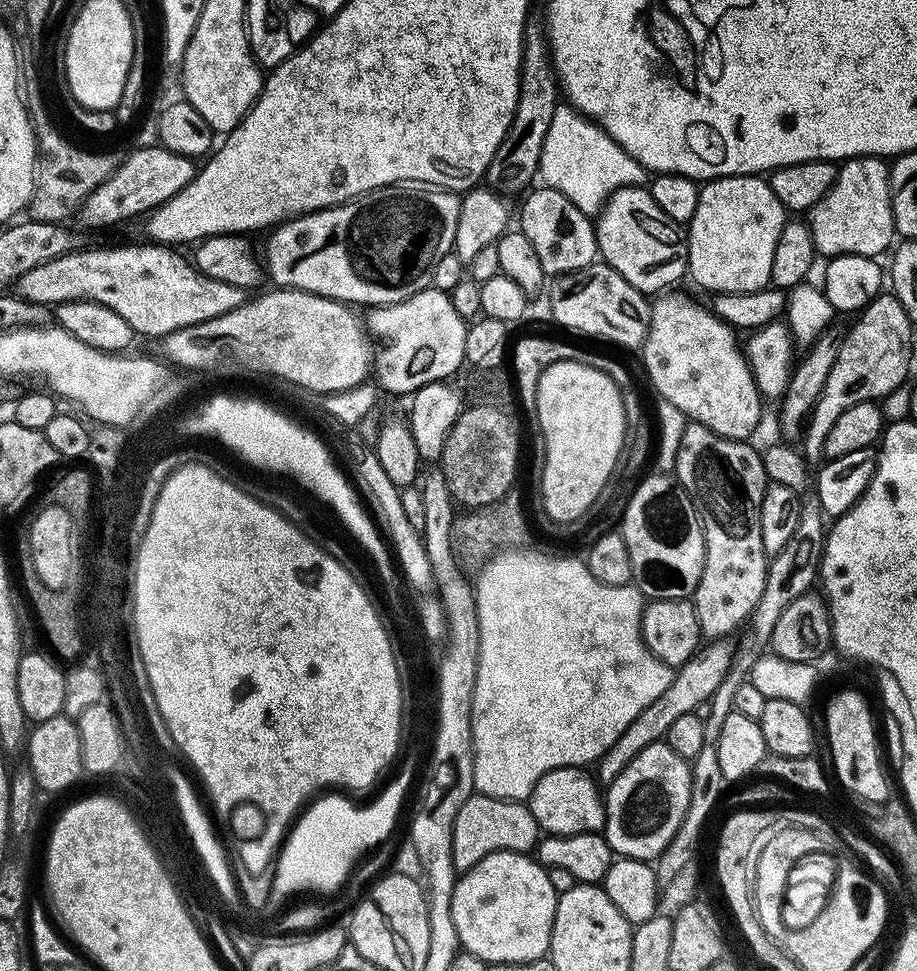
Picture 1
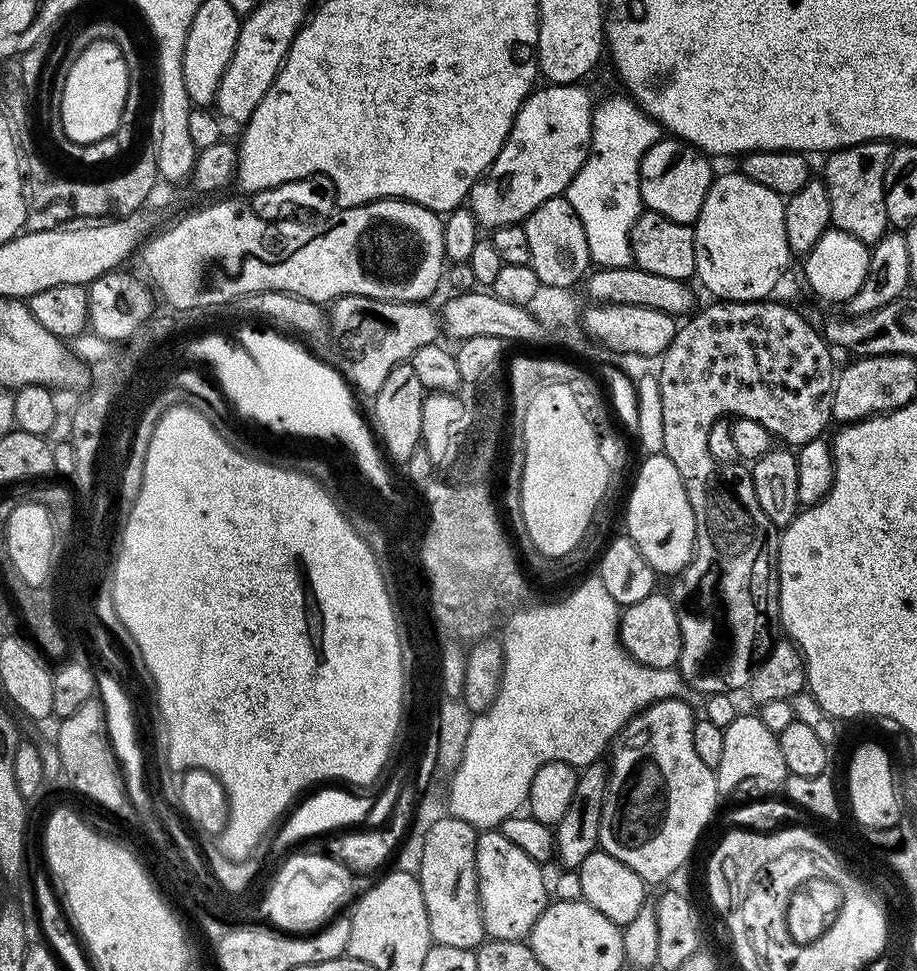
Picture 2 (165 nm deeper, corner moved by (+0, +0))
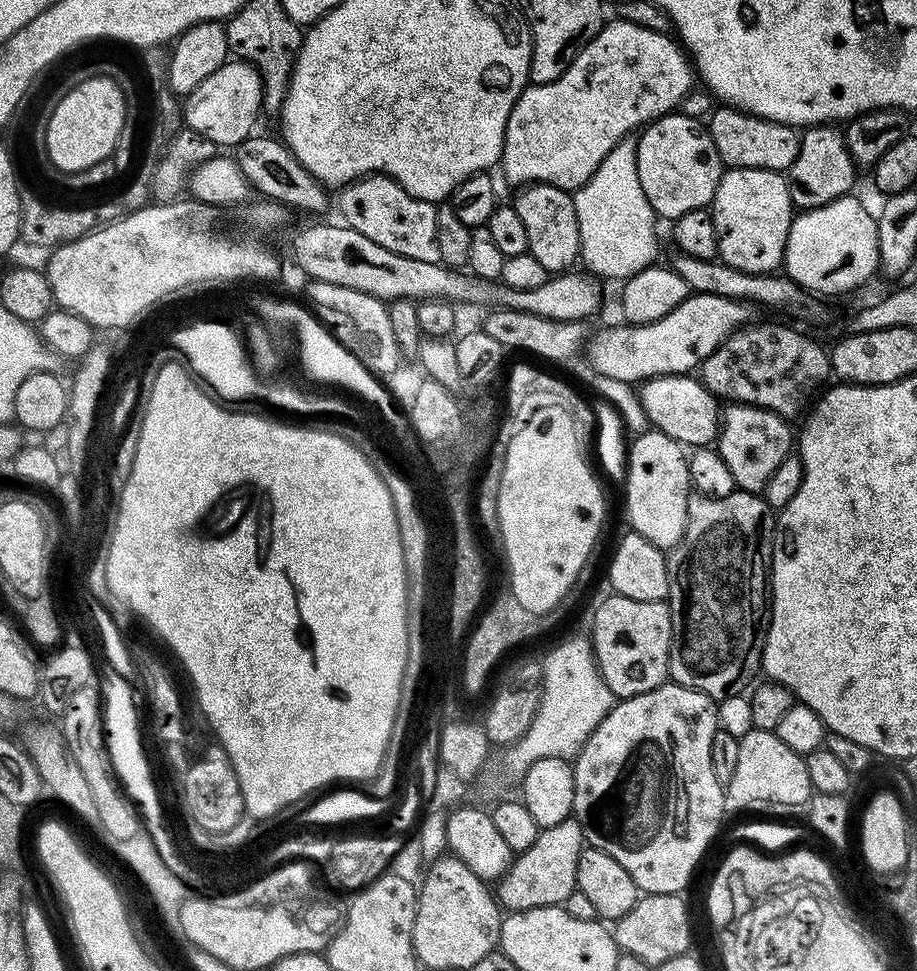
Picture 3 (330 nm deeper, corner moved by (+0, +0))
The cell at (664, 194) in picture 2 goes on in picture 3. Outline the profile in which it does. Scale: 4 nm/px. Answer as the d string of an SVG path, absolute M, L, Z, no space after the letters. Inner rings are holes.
M681 114L662 116L639 133L636 146L638 178L657 217L665 216L668 222L674 222L690 210L711 205L722 165L707 127L699 119Z

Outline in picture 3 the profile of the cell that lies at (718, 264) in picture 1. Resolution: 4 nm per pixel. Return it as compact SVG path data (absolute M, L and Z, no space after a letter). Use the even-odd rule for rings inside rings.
M757 168L727 169L720 177L710 211L723 263L755 276L775 273L783 265L794 209L788 181L781 173Z

